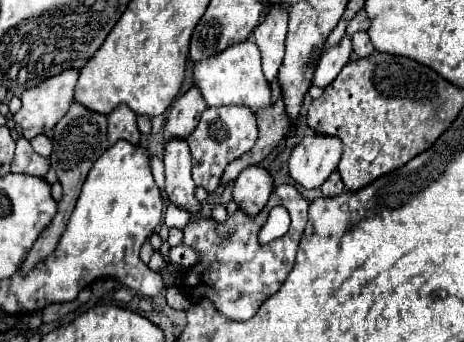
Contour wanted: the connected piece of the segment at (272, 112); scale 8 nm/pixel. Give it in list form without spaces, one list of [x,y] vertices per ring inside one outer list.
[[[278,99],[272,109],[266,109],[266,111],[258,111],[256,115],[256,125],[258,125],[258,141],[256,145],[242,157],[234,159],[226,171],[222,173],[222,183],[230,183],[234,181],[242,169],[250,167],[250,165],[258,165],[260,161],[264,161],[270,151],[284,139],[286,131],[290,129],[290,121],[286,117],[286,111],[284,111],[284,103],[282,99]]]

